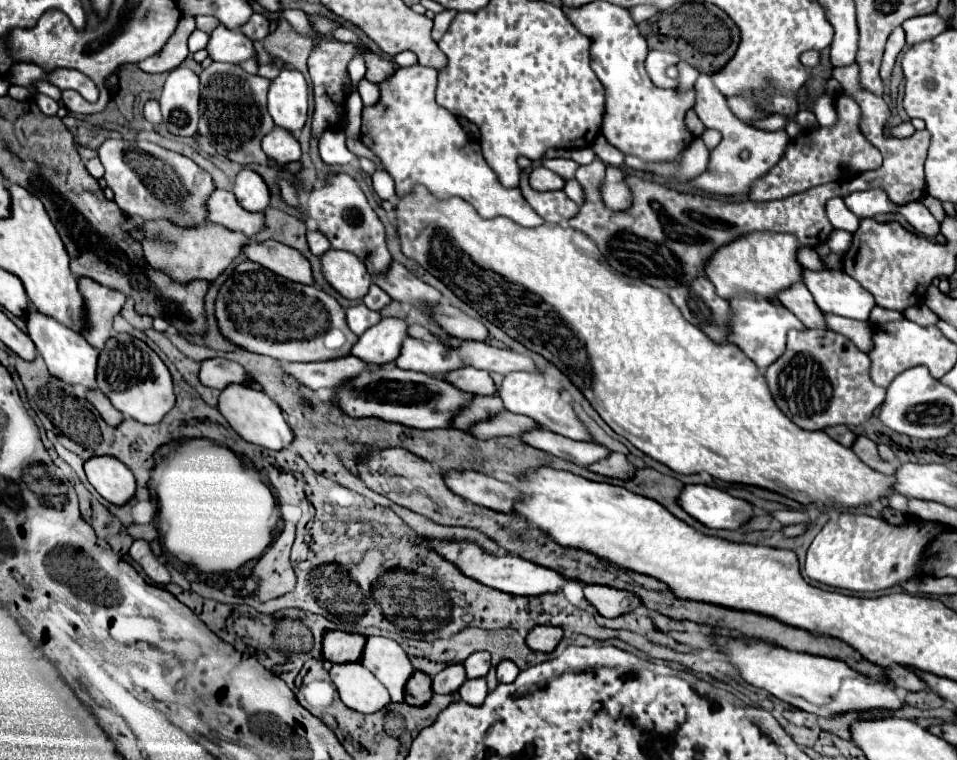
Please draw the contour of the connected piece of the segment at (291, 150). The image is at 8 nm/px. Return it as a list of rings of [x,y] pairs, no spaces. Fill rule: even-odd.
[[[275,127],[271,133],[263,137],[261,147],[267,153],[267,157],[273,159],[279,167],[285,167],[301,159],[301,147],[297,139],[279,127]]]

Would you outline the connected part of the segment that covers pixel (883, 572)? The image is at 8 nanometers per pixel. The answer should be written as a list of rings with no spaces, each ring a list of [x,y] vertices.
[[[841,513],[839,517],[831,519],[813,539],[807,551],[805,575],[837,589],[859,593],[881,591],[915,577],[929,539],[939,533],[941,525],[931,521],[913,519],[909,525],[897,527],[889,525],[881,517],[875,519],[869,515]]]

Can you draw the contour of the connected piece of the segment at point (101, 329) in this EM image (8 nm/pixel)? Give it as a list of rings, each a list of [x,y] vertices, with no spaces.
[[[87,277],[79,279],[79,289],[85,297],[87,323],[89,323],[89,327],[85,329],[87,333],[83,333],[83,335],[93,347],[97,347],[101,351],[105,341],[109,339],[113,317],[121,311],[127,297],[123,293],[103,287]]]

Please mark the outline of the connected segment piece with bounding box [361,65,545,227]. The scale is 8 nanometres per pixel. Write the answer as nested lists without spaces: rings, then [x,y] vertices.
[[[423,65],[403,67],[381,83],[381,99],[371,107],[363,107],[361,141],[383,161],[387,173],[395,181],[397,195],[403,197],[411,193],[413,185],[419,183],[437,199],[465,199],[485,219],[507,217],[523,227],[543,225],[543,217],[527,205],[519,189],[505,189],[499,183],[499,177],[479,153],[479,145],[475,145],[461,127],[451,127],[447,135],[443,133],[443,141],[447,137],[445,149],[433,143],[433,125],[459,125],[455,115],[435,103],[435,87],[437,69]]]

